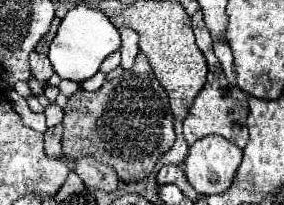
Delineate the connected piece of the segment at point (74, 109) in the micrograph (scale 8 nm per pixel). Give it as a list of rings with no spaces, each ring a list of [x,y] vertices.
[[[143,52],[137,54],[135,64],[131,70],[123,70],[117,78],[105,80],[105,84],[95,90],[87,92],[79,88],[73,96],[67,98],[67,106],[63,108],[63,154],[69,160],[79,160],[85,156],[93,156],[105,166],[115,168],[123,182],[137,182],[149,176],[157,164],[157,160],[173,146],[175,132],[173,132],[173,114],[169,108],[169,100],[165,90],[159,86],[151,64]]]

